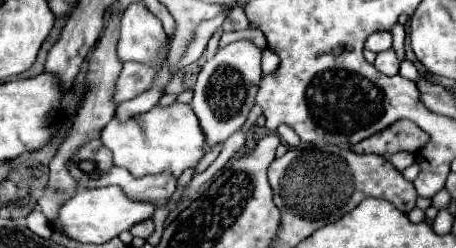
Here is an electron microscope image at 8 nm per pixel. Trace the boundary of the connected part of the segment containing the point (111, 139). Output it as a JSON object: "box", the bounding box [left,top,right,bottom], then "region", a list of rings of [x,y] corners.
{"box":[101,101,205,177],"region":[[[179,101],[167,107],[155,105],[147,113],[133,115],[127,121],[113,117],[101,131],[101,143],[113,153],[113,163],[117,167],[125,167],[137,177],[161,173],[167,169],[175,171],[175,177],[179,177],[187,167],[195,167],[205,155],[201,149],[205,145],[205,137],[201,133],[199,121],[191,105]]]}

